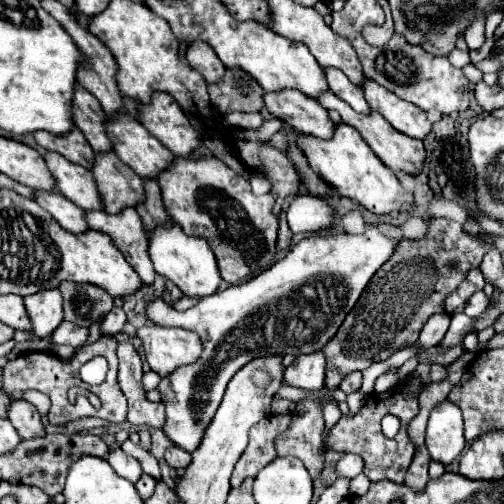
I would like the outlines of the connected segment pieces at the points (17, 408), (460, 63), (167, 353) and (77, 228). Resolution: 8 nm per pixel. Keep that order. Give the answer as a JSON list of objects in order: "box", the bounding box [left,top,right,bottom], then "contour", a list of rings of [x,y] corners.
[{"box":[8,400,44,438],"contour":[[[18,400],[18,402],[10,402],[8,408],[8,420],[12,422],[12,426],[16,428],[16,432],[24,438],[40,438],[44,436],[44,426],[40,420],[40,414],[36,412],[36,408],[32,404],[28,404],[26,400]]]},{"box":[448,48,470,68],"contour":[[[454,48],[454,50],[448,54],[448,60],[450,60],[450,64],[456,66],[456,68],[464,68],[466,64],[470,64],[470,56],[468,56],[468,52],[458,50],[458,48]]]},{"box":[138,324,202,378],"contour":[[[150,324],[138,330],[138,338],[144,342],[148,366],[162,378],[180,366],[194,364],[202,354],[202,340],[184,328],[156,328]]]},{"box":[36,192,90,234],"contour":[[[36,192],[36,202],[48,210],[54,220],[72,234],[84,234],[90,230],[86,222],[86,212],[74,202],[68,202],[60,192]]]}]

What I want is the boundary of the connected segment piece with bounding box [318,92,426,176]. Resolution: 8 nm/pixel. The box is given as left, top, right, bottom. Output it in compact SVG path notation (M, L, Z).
M324 92L324 96L320 96L318 100L324 108L328 110L336 110L340 112L342 116L342 122L356 128L360 132L360 136L364 138L364 142L372 148L372 152L388 166L392 168L394 172L402 172L402 174L408 174L408 176L418 176L424 168L424 162L426 162L426 150L424 150L424 144L422 140L412 140L408 136L400 136L382 116L376 116L376 112L368 114L368 116L360 116L358 112L354 112L352 108L348 108L348 104L344 104L338 96L334 96L332 92Z

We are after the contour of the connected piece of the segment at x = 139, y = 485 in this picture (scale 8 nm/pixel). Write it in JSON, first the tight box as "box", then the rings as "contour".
{"box":[136,474,156,500],"contour":[[[142,474],[140,480],[136,482],[136,490],[144,500],[148,500],[154,494],[154,486],[156,486],[156,480],[152,476],[148,476],[148,474]]]}

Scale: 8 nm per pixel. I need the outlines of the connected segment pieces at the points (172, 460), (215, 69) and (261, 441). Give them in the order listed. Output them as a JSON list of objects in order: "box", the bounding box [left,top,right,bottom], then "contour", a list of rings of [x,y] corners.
[{"box":[164,446,192,468],"contour":[[[172,446],[170,450],[166,450],[164,456],[166,456],[168,466],[172,466],[172,468],[186,468],[192,462],[192,456],[178,446]]]},{"box":[186,40,224,82],"contour":[[[194,40],[192,44],[188,44],[186,60],[206,78],[206,82],[216,82],[220,80],[220,76],[224,76],[224,64],[216,56],[216,52],[212,52],[212,46],[204,40]]]},{"box":[230,416,290,488],"contour":[[[268,416],[260,420],[260,424],[252,426],[250,430],[250,442],[244,454],[240,456],[234,474],[230,479],[231,487],[235,488],[242,484],[244,478],[256,476],[268,462],[276,458],[274,450],[274,438],[284,432],[290,424],[290,416]]]}]

